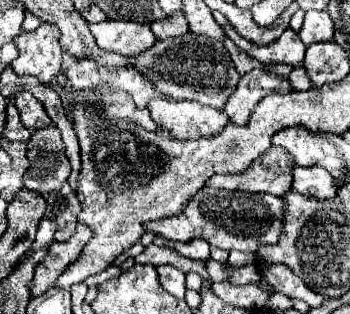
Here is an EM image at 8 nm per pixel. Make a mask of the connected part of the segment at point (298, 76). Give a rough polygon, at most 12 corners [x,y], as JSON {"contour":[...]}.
{"contour":[[300,65],[290,73],[290,83],[296,91],[310,89],[310,77]]}

